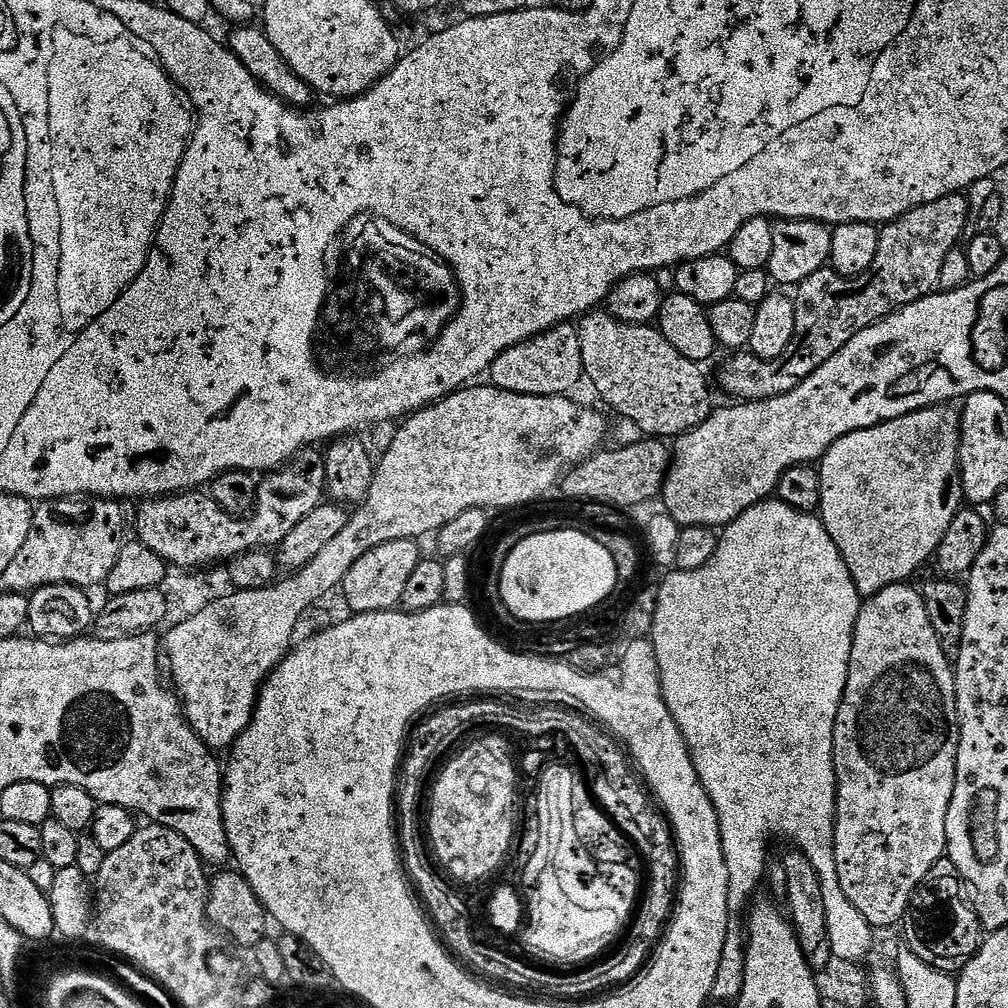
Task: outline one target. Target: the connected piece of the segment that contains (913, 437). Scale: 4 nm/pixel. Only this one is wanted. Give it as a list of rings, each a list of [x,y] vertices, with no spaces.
[[[951,403],[936,404],[932,408],[923,408],[914,414],[906,414],[902,418],[888,420],[884,424],[879,424],[866,430],[858,430],[854,434],[846,434],[834,446],[828,448],[823,460],[819,461],[818,469],[821,476],[821,500],[818,507],[818,515],[823,520],[830,538],[838,546],[838,550],[844,556],[850,574],[854,578],[856,588],[859,590],[861,597],[876,596],[886,586],[891,584],[903,584],[912,576],[924,563],[931,561],[936,555],[936,549],[946,538],[954,518],[962,511],[960,499],[965,499],[964,481],[962,479],[962,416],[959,411],[956,412]]]

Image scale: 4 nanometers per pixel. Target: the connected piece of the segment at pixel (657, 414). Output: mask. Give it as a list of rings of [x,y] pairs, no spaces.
[[[593,310],[578,324],[582,338],[582,358],[587,379],[592,379],[596,392],[617,412],[652,438],[679,438],[686,432],[693,432],[702,422],[706,422],[714,411],[712,388],[704,377],[705,370],[699,363],[684,357],[661,329],[656,326],[627,324],[615,320],[607,310]]]

